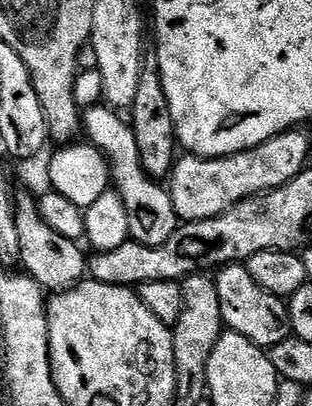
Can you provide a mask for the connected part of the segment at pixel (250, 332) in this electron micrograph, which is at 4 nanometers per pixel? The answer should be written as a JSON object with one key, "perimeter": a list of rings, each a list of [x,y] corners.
{"perimeter":[[[231,264],[221,267],[214,278],[216,296],[220,296],[220,312],[222,324],[227,331],[252,340],[252,344],[269,348],[280,344],[291,337],[290,313],[286,310],[286,302],[277,298],[272,292],[260,288],[256,280],[246,271],[245,265]]]}

